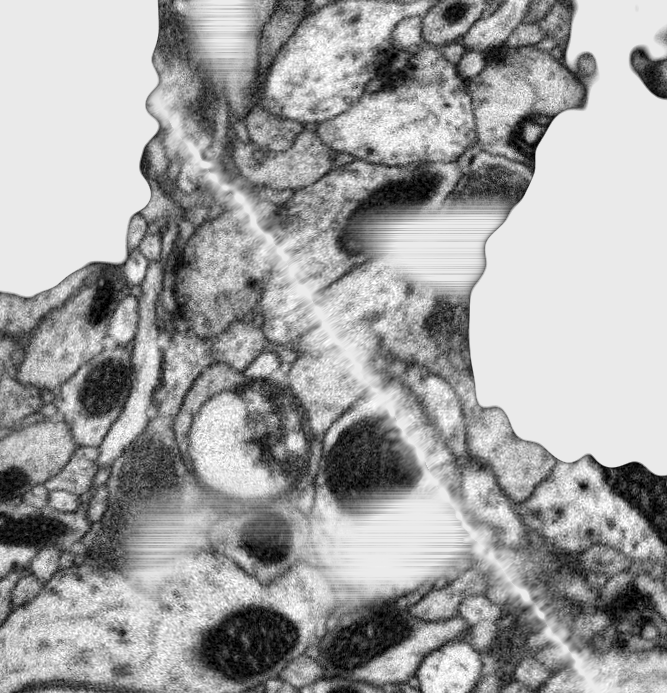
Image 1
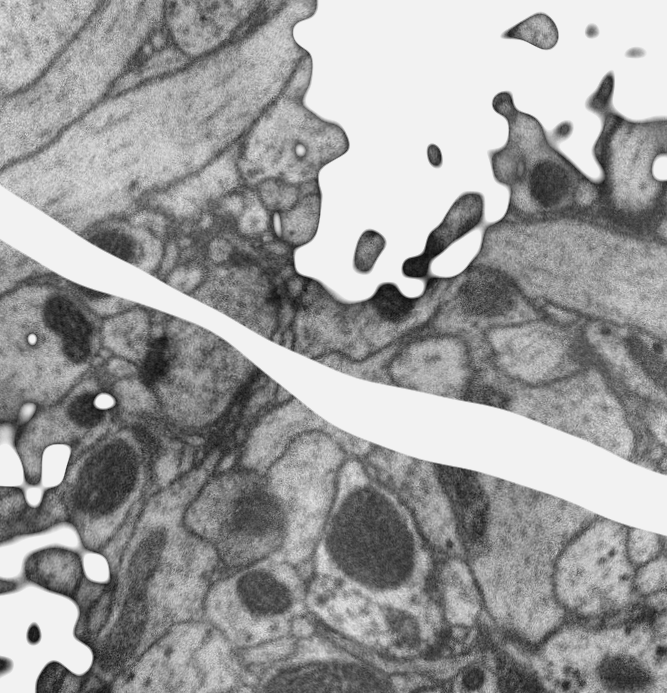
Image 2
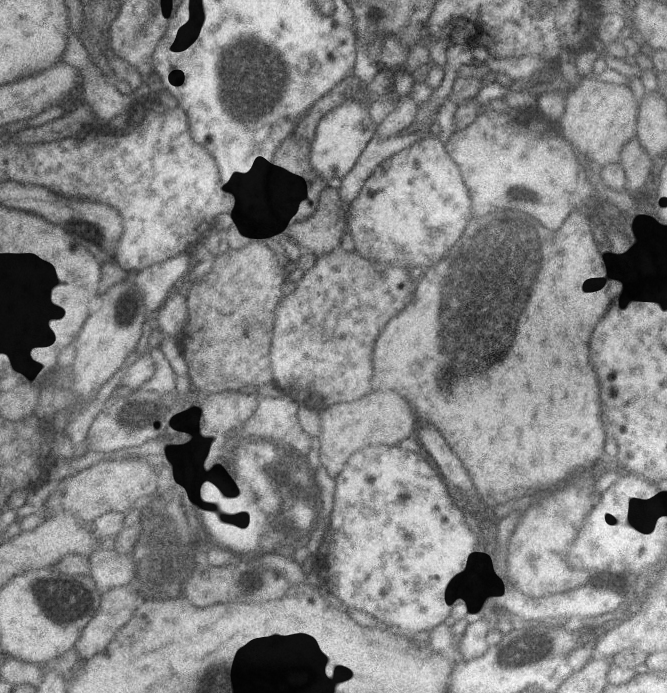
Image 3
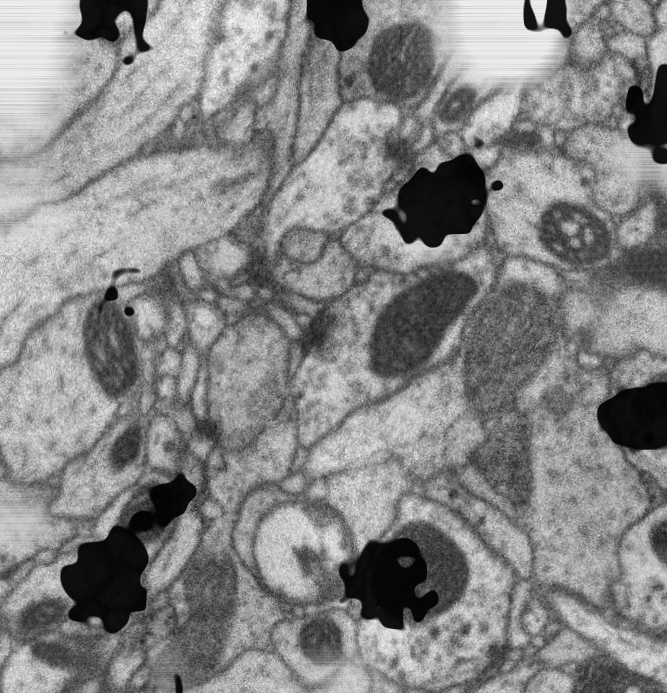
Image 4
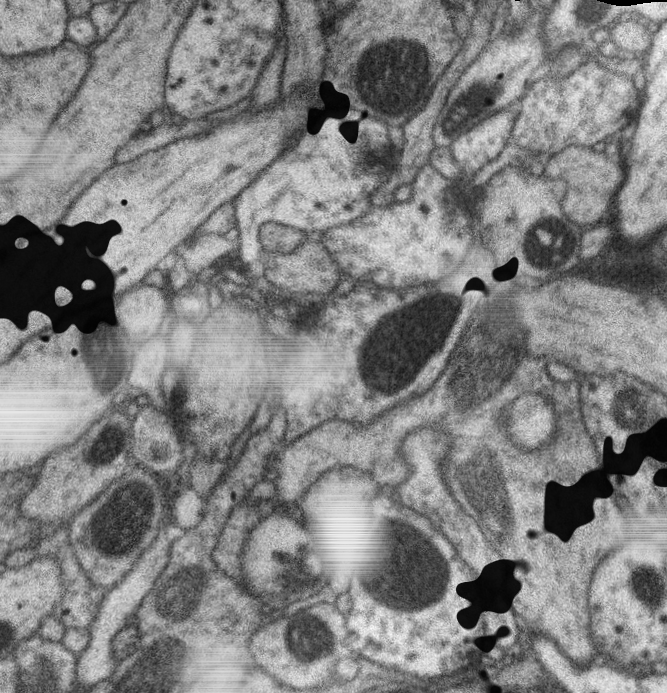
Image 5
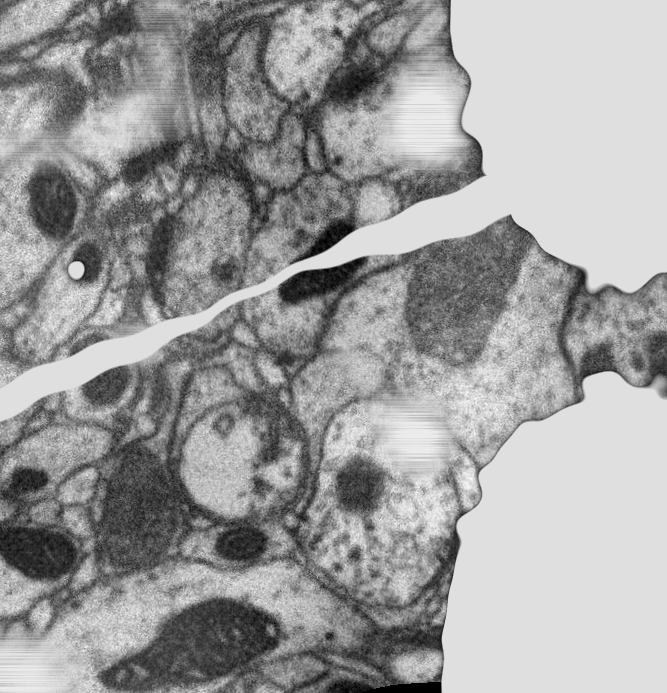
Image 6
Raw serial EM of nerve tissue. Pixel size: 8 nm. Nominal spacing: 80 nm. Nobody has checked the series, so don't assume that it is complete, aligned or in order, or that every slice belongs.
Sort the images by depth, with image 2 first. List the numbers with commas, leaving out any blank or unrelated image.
2, 5, 4, 1, 6, 3

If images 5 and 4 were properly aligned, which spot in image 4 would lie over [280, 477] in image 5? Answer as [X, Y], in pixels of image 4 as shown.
[295, 474]

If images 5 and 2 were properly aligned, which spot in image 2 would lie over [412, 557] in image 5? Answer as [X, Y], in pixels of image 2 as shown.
[382, 533]

